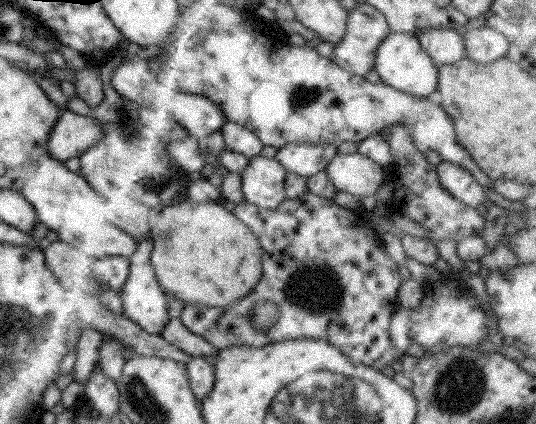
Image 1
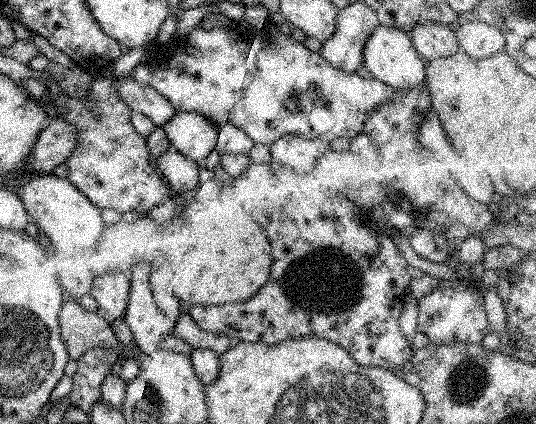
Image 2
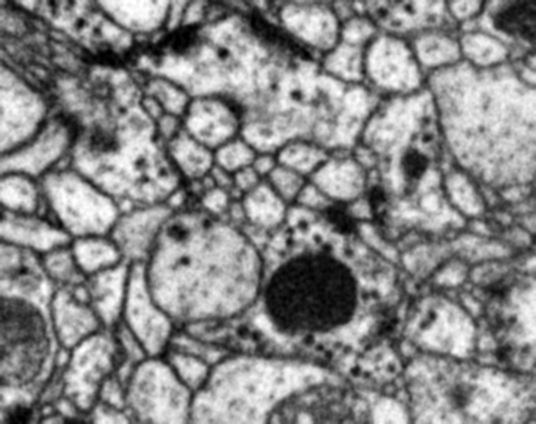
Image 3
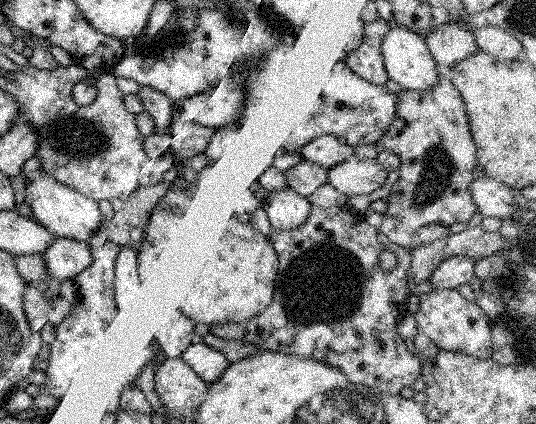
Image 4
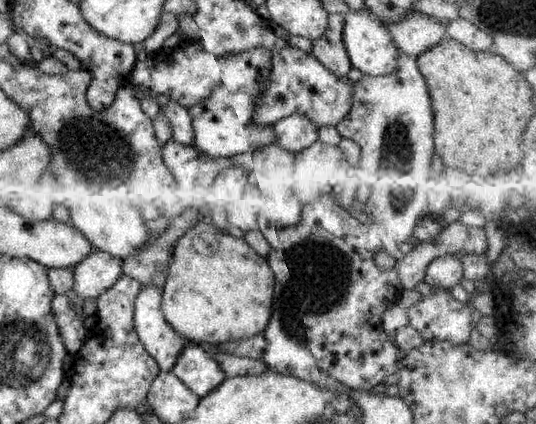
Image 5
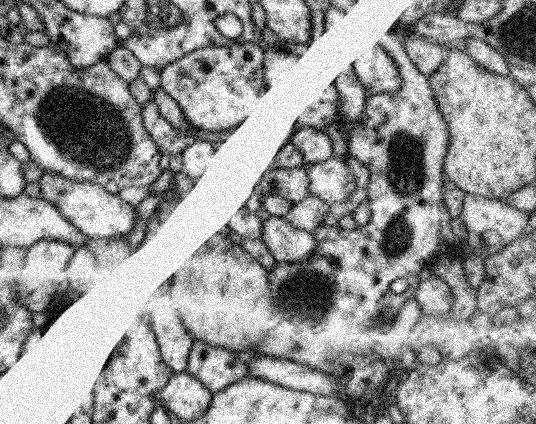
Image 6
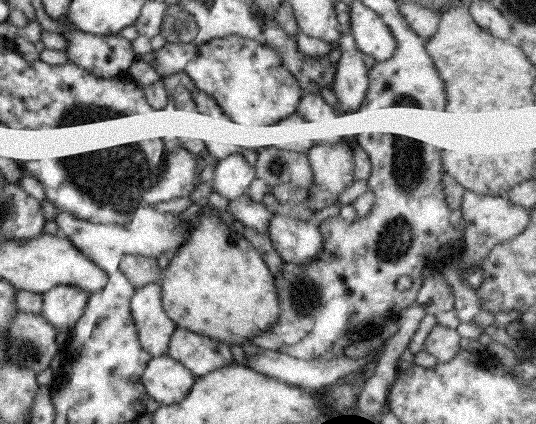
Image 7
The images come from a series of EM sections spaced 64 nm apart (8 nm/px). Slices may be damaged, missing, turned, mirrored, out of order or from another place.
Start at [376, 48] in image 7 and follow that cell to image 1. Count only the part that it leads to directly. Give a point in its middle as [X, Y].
[402, 62]

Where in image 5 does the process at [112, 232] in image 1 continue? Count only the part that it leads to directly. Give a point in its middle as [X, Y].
[92, 278]

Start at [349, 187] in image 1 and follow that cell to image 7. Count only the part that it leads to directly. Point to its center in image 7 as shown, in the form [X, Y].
[334, 166]

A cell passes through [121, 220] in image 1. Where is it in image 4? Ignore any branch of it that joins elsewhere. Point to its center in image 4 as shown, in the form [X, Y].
[124, 226]

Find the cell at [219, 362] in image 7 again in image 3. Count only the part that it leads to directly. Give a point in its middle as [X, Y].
[194, 372]

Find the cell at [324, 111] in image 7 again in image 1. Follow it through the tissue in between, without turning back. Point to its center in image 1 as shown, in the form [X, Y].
[307, 160]

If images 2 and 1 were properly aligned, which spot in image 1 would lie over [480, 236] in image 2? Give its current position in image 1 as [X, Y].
[473, 241]

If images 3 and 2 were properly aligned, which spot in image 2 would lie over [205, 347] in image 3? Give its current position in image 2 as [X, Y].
[215, 335]

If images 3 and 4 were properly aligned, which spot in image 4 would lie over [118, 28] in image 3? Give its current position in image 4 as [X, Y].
[104, 34]

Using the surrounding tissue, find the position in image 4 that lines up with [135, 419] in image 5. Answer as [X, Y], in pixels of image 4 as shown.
[144, 405]

